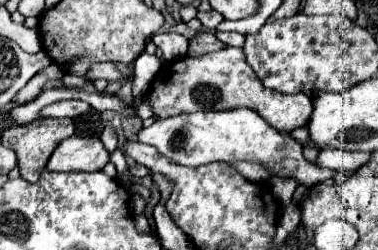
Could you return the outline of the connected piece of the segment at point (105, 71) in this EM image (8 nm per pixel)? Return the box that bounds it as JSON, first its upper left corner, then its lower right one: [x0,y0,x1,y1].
[87,63,133,81]

